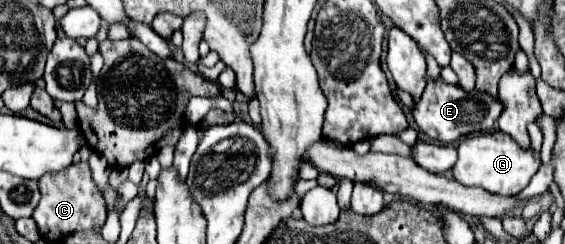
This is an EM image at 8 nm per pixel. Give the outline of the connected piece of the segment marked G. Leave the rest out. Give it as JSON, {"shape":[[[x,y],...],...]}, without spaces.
{"shape":[[[496,130],[464,138],[458,144],[458,162],[452,168],[452,176],[464,186],[480,186],[486,192],[498,196],[516,196],[522,188],[528,186],[538,166],[540,164],[534,160],[532,150],[520,148],[508,134]]]}

